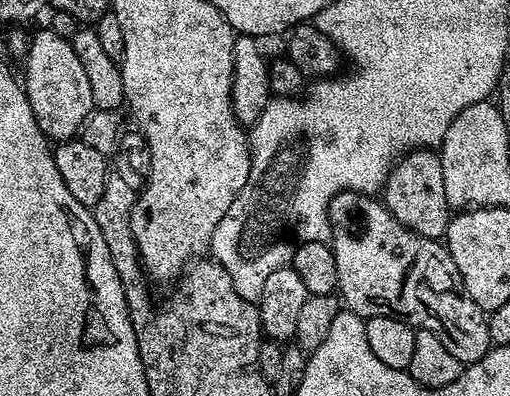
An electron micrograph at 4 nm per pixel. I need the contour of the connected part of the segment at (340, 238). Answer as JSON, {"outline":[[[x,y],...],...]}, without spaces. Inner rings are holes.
{"outline":[[[337,193],[330,201],[330,232],[336,255],[337,292],[349,312],[363,319],[376,315],[392,315],[408,323],[415,331],[432,331],[460,359],[463,366],[474,365],[484,359],[492,347],[487,314],[468,295],[452,263],[452,255],[441,240],[421,237],[400,224],[377,196],[364,193]]]}

